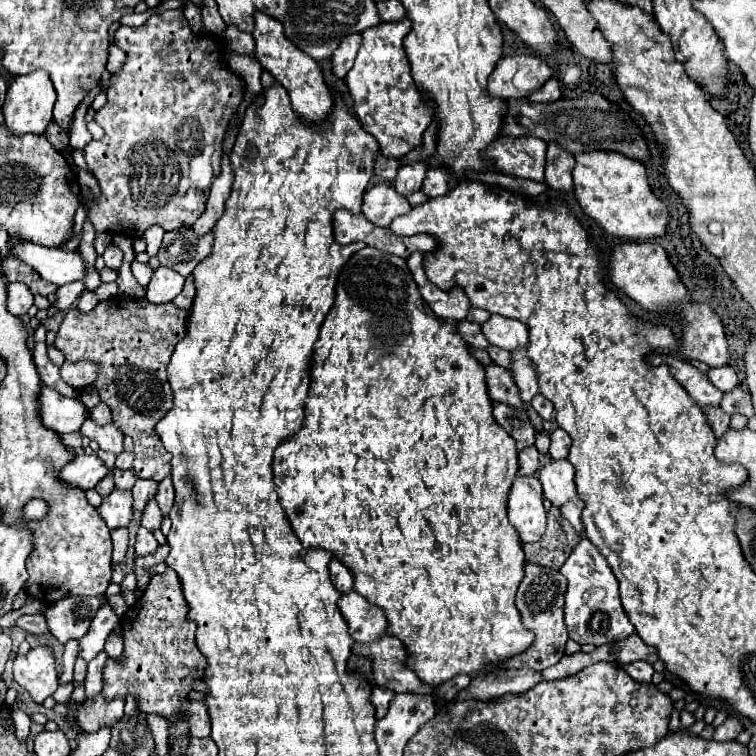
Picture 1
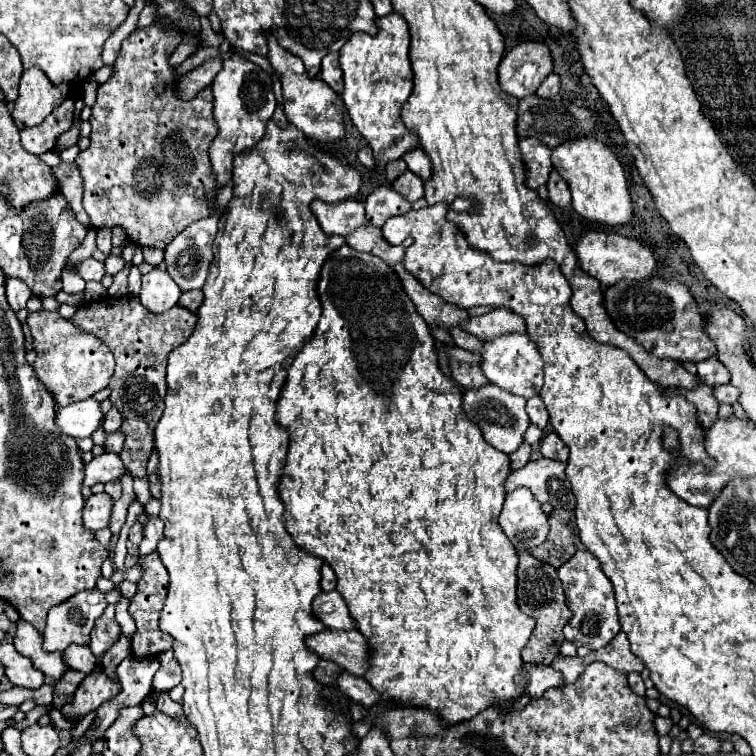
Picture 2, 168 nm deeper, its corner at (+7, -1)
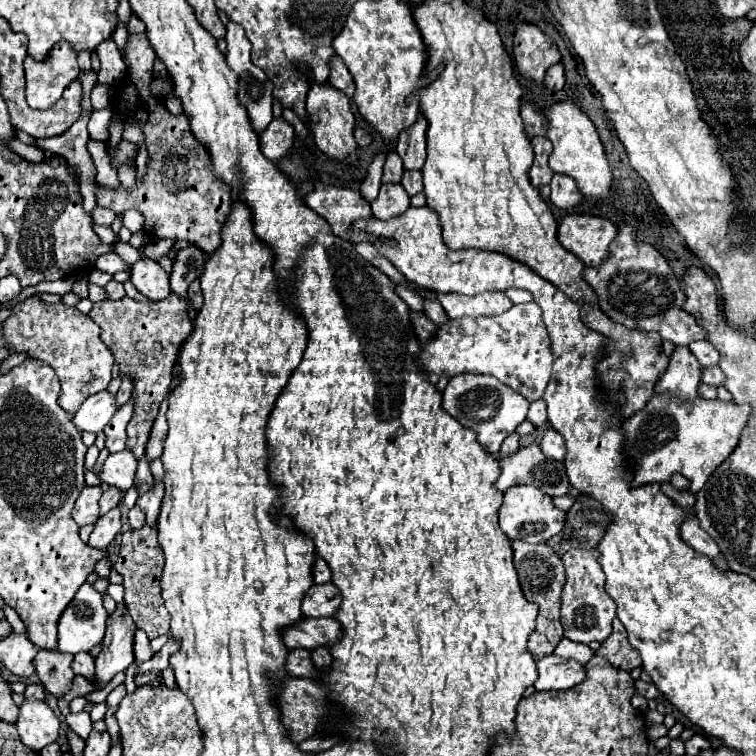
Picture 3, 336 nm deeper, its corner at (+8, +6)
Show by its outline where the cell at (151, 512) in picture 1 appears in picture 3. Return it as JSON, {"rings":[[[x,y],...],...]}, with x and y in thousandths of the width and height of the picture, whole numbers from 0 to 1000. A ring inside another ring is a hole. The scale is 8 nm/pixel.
{"rings":[[[231,388],[208,401],[184,401],[163,393],[157,398],[142,396],[126,401],[118,419],[134,433],[136,454],[157,480],[160,496],[176,496],[179,515],[173,528],[179,530],[179,546],[168,562],[168,594],[184,607],[192,599],[197,570],[210,546],[210,536],[221,525],[237,459],[255,438],[253,422],[247,419],[247,403],[242,403],[242,398],[231,393]]]}

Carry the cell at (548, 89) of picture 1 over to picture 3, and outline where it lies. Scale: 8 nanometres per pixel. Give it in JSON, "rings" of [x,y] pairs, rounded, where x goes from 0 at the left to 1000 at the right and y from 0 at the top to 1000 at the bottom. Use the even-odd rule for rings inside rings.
{"rings":[[[737,83],[737,86],[729,86],[724,99],[721,99],[721,115],[729,118],[729,120],[742,120],[745,112],[747,112],[747,97],[745,97],[745,86]]]}

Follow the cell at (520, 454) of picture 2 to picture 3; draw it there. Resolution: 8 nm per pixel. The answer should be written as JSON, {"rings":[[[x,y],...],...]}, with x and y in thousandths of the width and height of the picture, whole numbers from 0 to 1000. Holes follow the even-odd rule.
{"rings":[[[676,573],[665,589],[663,589],[663,597],[660,597],[660,604],[673,604],[676,599],[681,599],[687,594],[687,575],[684,573]]]}

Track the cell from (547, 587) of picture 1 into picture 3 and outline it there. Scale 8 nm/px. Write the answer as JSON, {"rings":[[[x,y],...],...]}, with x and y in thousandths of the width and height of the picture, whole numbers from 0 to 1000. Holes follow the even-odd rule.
{"rings":[[[676,716],[676,724],[681,731],[679,742],[681,742],[681,753],[687,758],[689,779],[700,795],[713,800],[710,829],[700,843],[700,861],[708,872],[716,872],[721,866],[729,866],[731,858],[737,856],[737,851],[745,845],[745,829],[739,824],[739,787],[747,774],[747,750],[745,750],[742,737],[734,734],[734,729],[721,718],[700,721],[692,716]]]}

